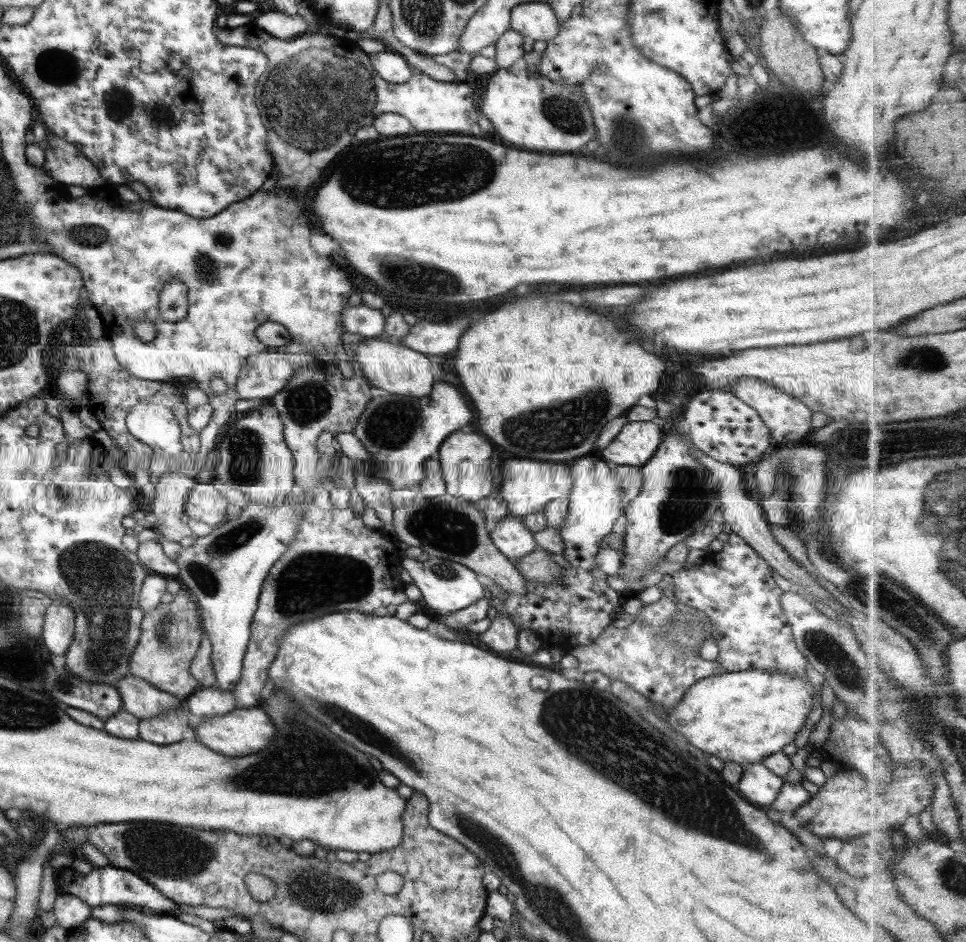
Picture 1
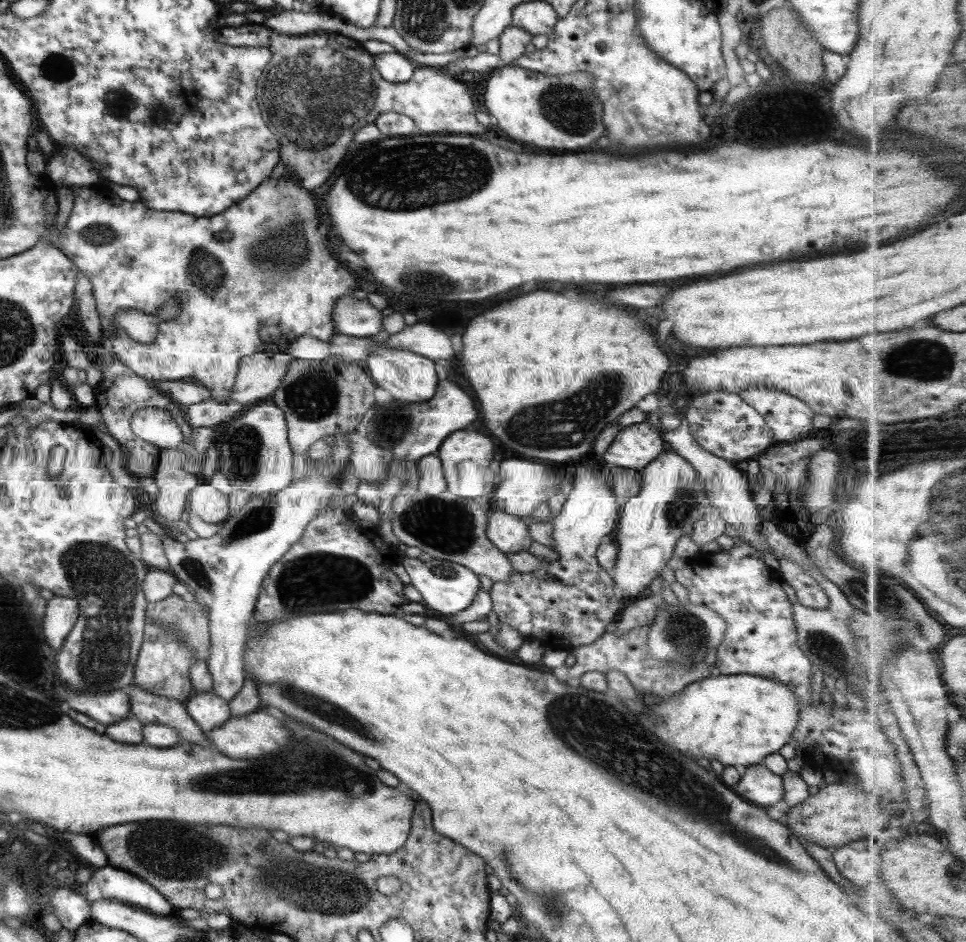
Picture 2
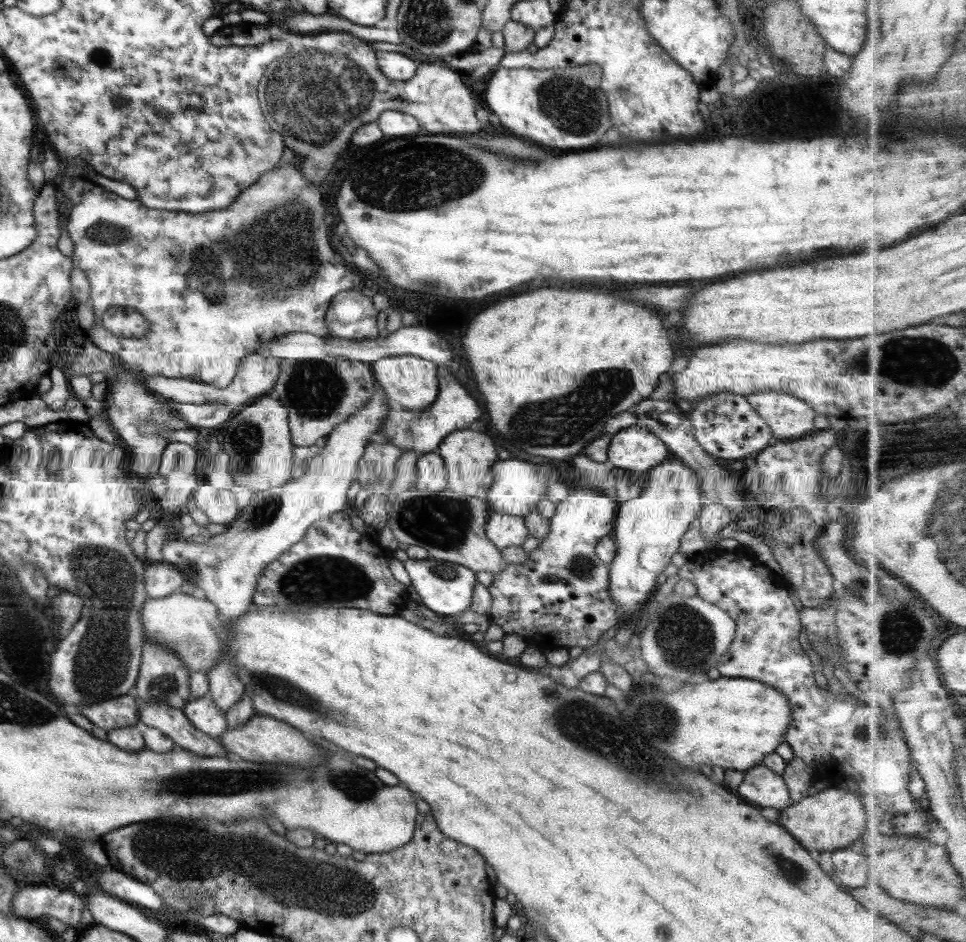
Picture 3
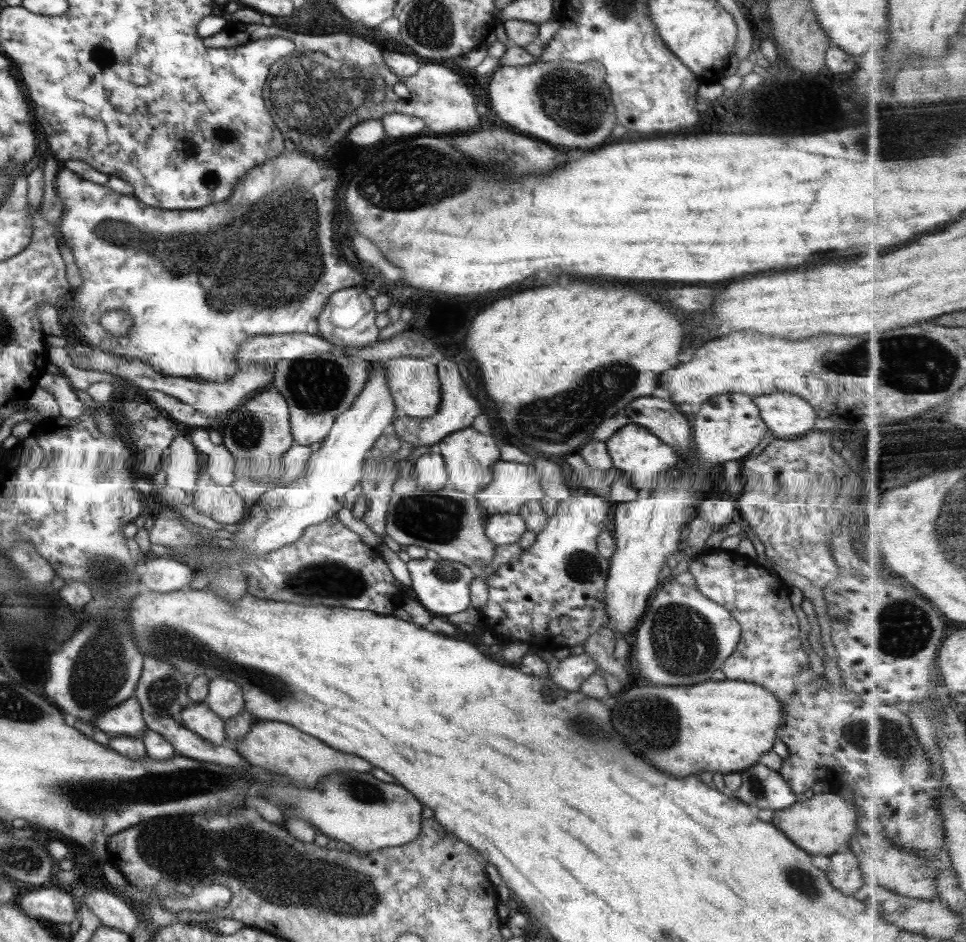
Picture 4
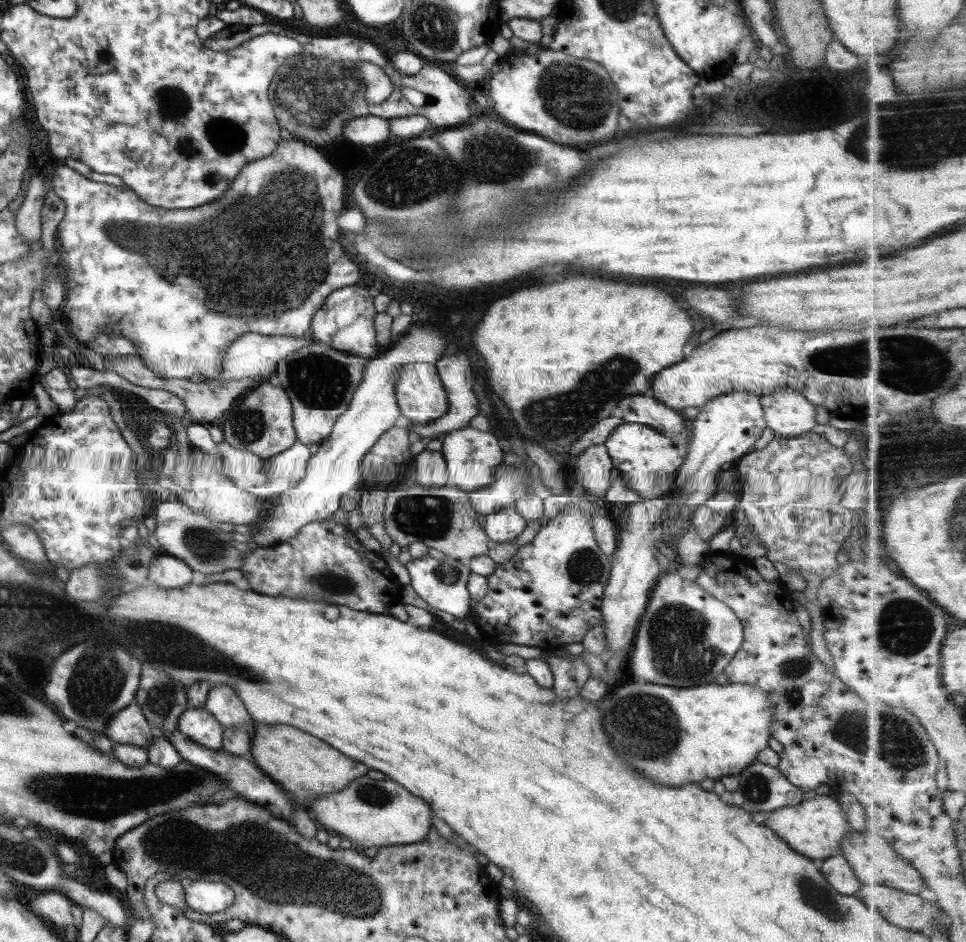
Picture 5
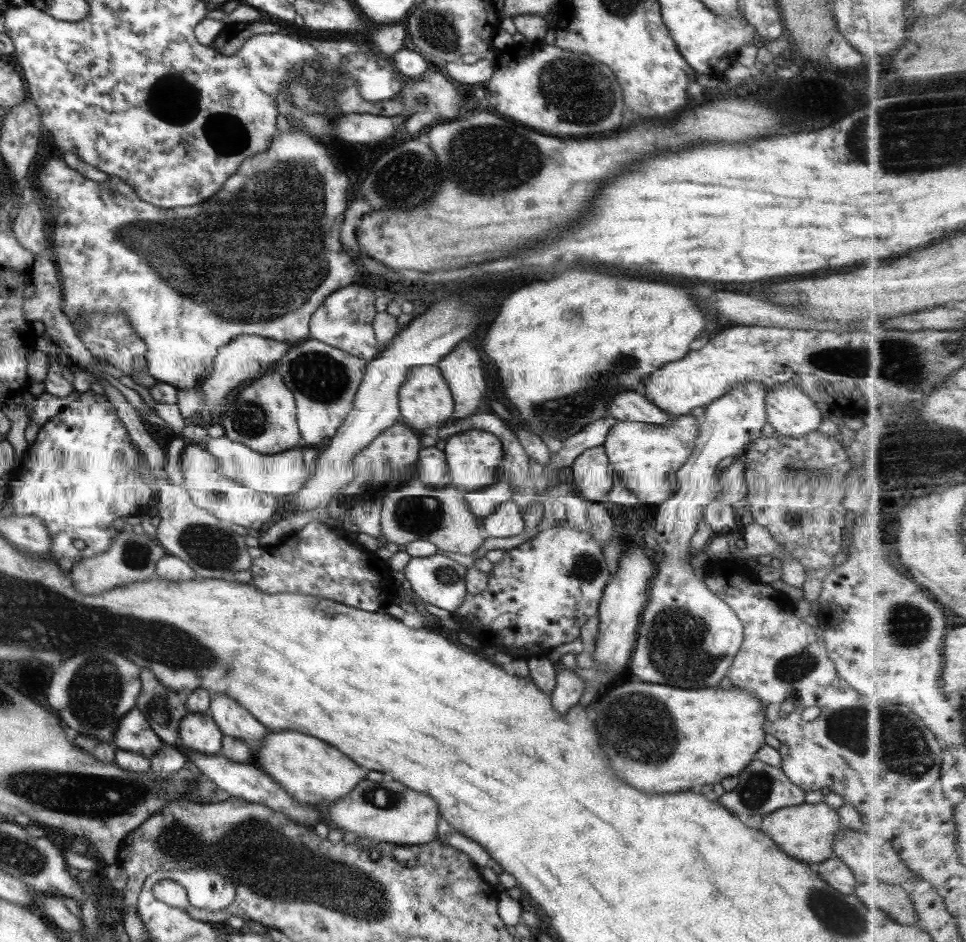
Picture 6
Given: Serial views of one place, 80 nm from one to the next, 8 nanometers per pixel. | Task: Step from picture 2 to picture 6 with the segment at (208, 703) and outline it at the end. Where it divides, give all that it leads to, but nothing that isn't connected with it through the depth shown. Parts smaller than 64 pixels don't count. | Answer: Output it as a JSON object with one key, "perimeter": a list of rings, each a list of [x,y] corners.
{"perimeter":[[[189,712],[181,720],[178,738],[189,751],[213,755],[220,754],[223,735],[210,712]]]}

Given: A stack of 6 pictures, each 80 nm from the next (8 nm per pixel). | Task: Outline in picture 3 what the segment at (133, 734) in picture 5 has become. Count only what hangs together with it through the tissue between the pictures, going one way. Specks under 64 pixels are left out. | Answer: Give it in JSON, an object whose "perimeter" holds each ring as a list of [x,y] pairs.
{"perimeter":[[[120,695],[99,703],[79,706],[79,711],[90,722],[104,730],[136,726],[138,705],[131,695]]]}

